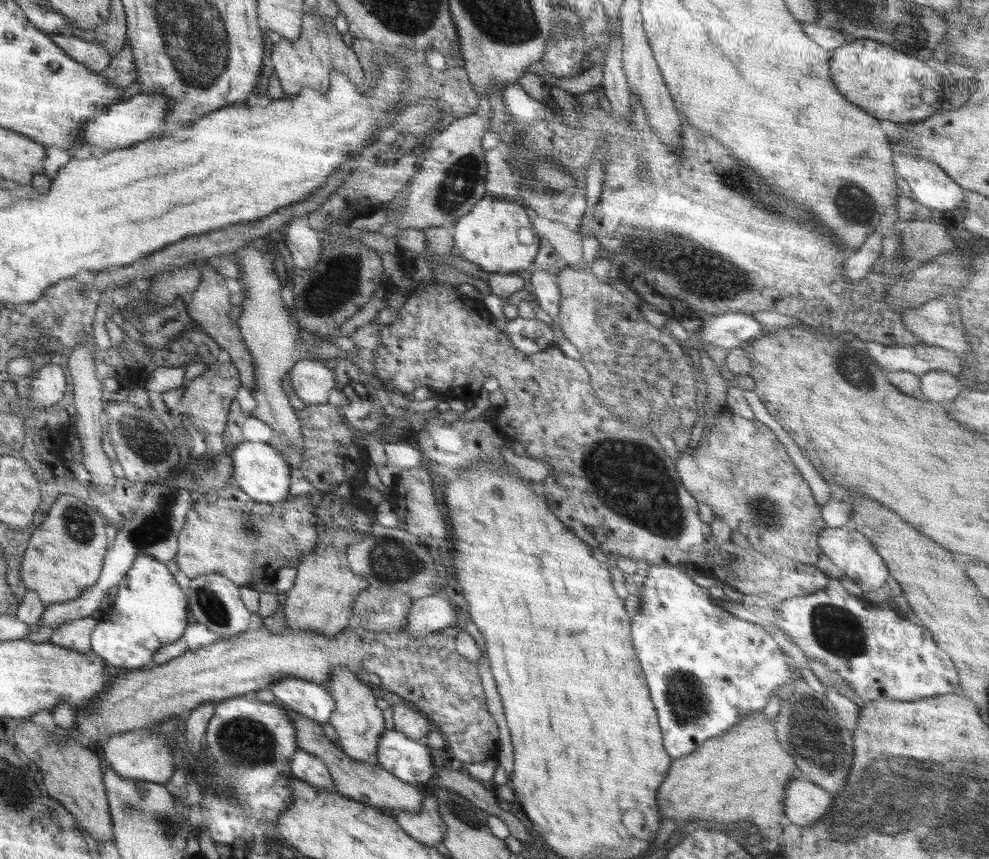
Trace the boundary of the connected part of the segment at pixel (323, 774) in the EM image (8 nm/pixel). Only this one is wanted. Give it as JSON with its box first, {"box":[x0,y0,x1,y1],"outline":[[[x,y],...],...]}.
{"box":[290,748,334,790],"outline":[[[298,748],[290,760],[290,771],[293,776],[322,790],[333,790],[334,781],[328,766],[316,755]]]}

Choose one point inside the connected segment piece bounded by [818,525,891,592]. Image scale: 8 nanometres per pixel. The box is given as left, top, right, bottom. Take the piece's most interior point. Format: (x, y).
(848, 548)

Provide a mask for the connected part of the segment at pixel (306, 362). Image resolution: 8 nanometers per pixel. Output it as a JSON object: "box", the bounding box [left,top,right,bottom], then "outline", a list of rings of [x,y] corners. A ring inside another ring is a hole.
{"box":[290,358,335,404],"outline":[[[304,358],[290,370],[290,384],[296,396],[306,404],[330,402],[335,396],[335,377],[332,364]]]}

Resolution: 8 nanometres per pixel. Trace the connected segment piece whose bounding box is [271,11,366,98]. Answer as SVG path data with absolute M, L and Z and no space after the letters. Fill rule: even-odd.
M306 11L302 16L302 30L296 40L281 38L272 48L272 64L274 72L280 79L285 95L289 98L298 96L302 88L312 88L320 95L328 95L330 88L330 72L338 70L348 76L354 86L365 92L365 72L357 59L357 54L352 51L342 40L342 34L338 32L333 22L324 22L318 16L312 16Z

